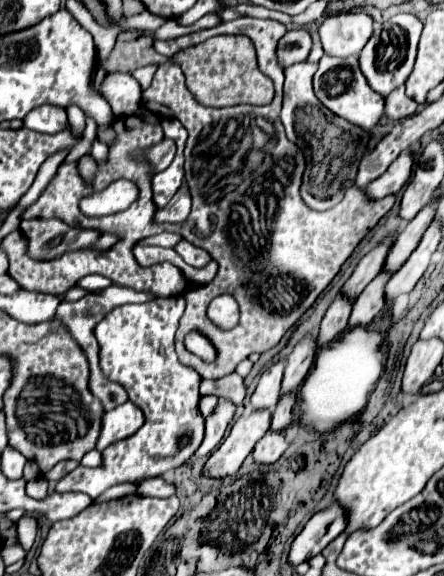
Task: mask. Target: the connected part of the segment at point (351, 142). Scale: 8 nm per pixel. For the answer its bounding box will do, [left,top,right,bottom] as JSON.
[280,61,370,211]

